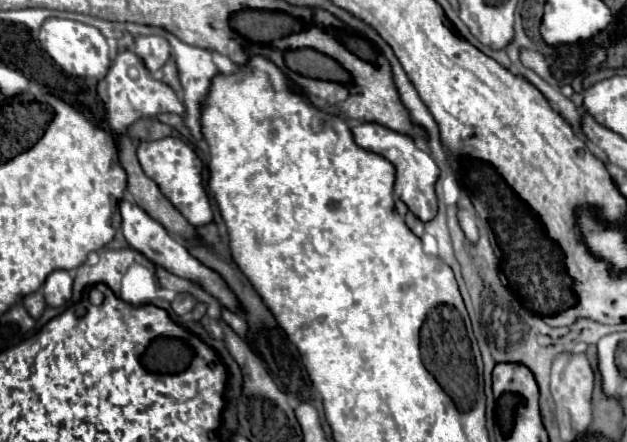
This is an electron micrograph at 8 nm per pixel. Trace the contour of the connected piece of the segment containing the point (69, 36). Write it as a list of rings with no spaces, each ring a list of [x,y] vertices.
[[[51,17],[43,23],[38,40],[41,47],[49,53],[49,57],[65,73],[79,75],[79,77],[95,77],[95,79],[103,79],[107,75],[107,69],[111,65],[109,47],[107,47],[107,41],[105,41],[105,37],[101,35],[99,29],[85,25],[85,23],[79,23],[79,21]]]

